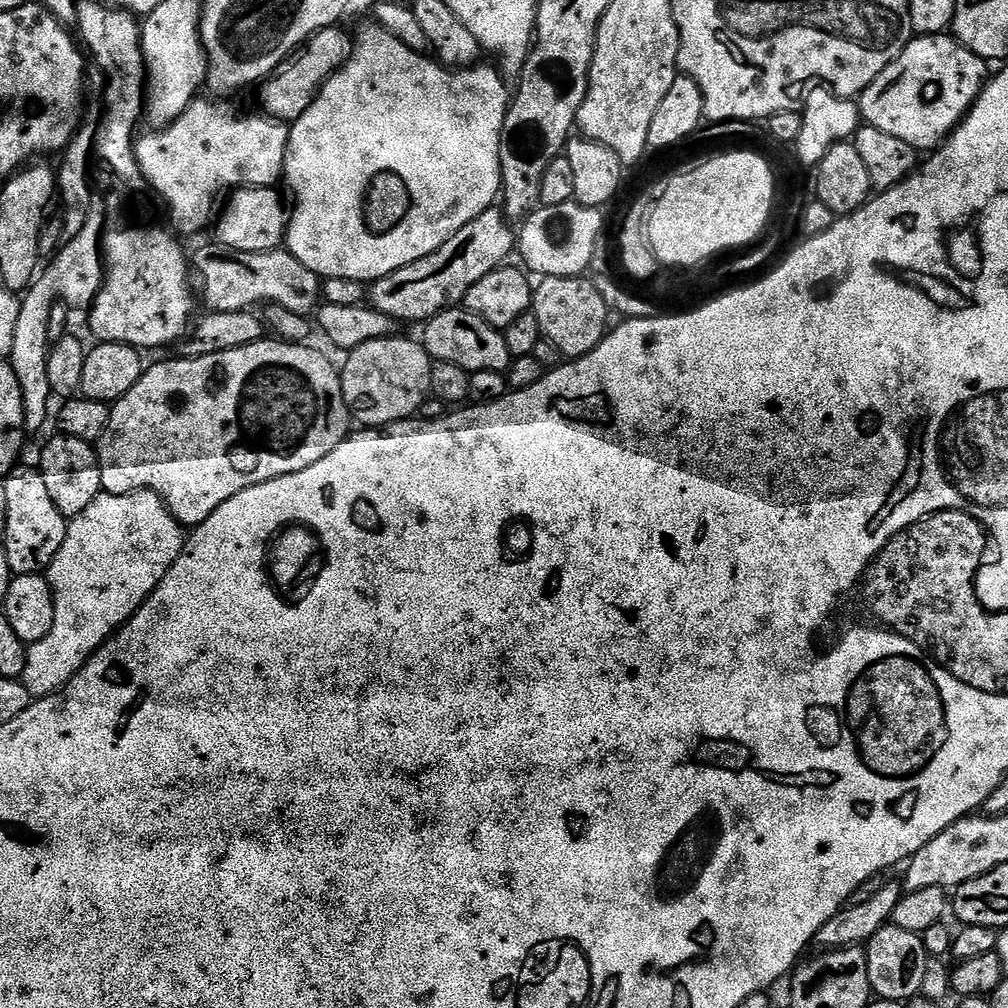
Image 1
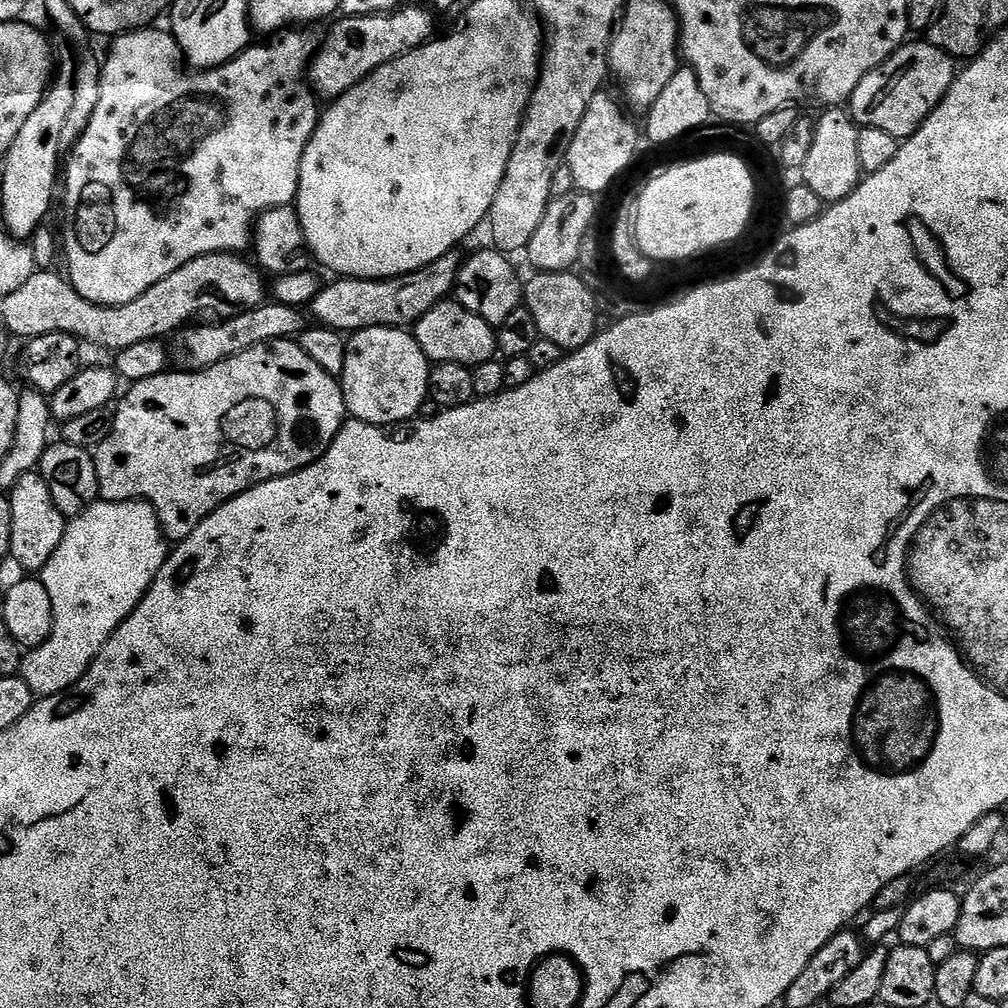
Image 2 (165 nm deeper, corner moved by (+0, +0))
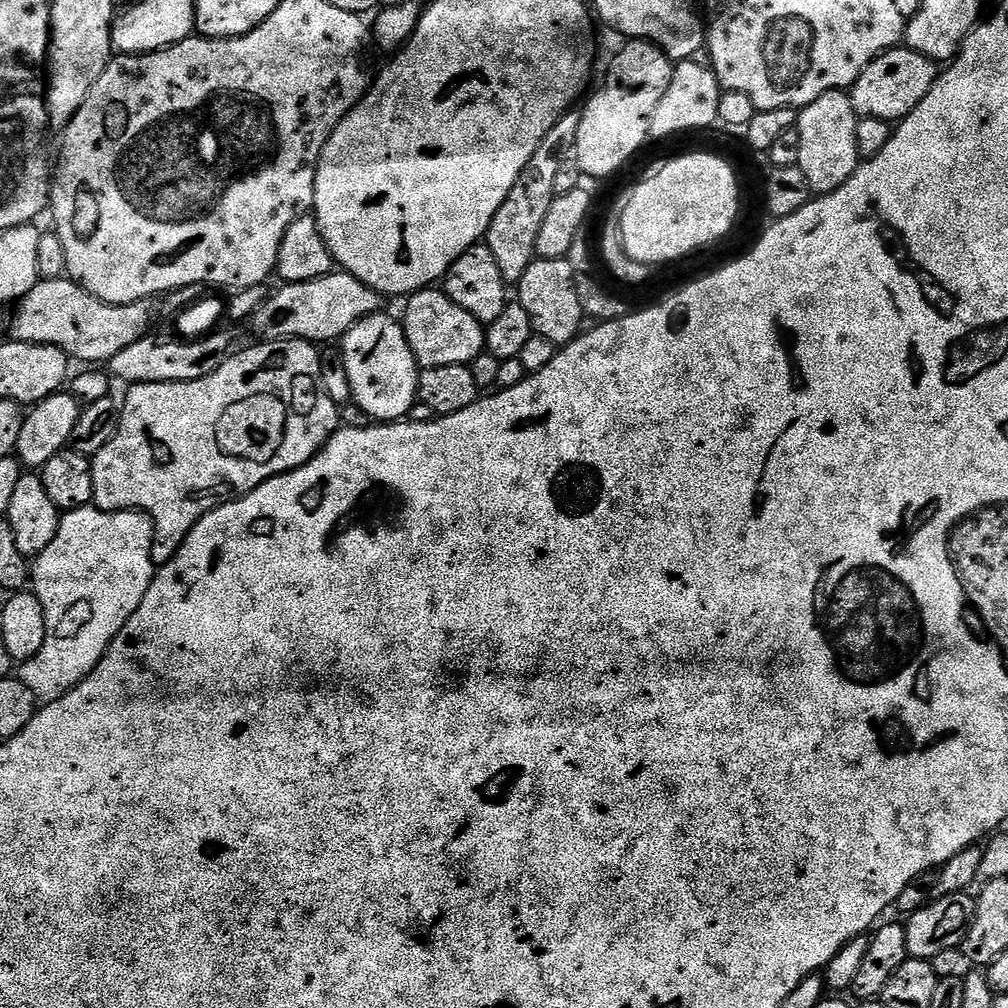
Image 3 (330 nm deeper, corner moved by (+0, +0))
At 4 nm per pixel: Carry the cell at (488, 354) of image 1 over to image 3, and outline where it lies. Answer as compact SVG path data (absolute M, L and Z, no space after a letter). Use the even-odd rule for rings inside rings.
M439 287L421 288L419 292L413 292L407 297L402 315L406 342L410 342L410 350L414 354L417 364L421 369L433 368L434 366L458 366L459 364L471 365L480 355L485 352L484 333L485 325L481 324L474 314L466 314L458 302L454 302Z

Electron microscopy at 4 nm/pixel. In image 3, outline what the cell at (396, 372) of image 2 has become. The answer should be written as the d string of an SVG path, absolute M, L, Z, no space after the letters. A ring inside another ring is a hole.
M377 314L367 316L358 321L342 338L342 351L346 362L346 375L350 377L351 403L357 404L368 416L373 416L376 422L400 422L412 407L417 407L418 382L421 367L417 364L414 354L410 350L410 342L406 342L404 325L392 316Z

